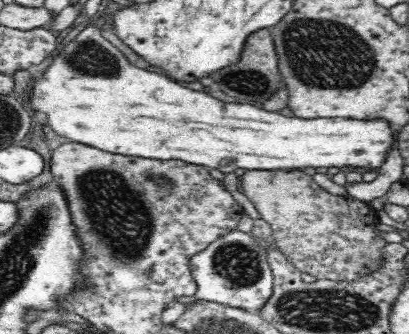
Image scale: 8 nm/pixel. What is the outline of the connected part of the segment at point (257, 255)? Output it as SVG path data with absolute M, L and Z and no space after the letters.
M233 230L217 238L217 242L207 246L207 250L193 256L191 274L197 282L195 300L217 302L231 310L259 312L273 296L273 270L265 250L259 246L253 234L245 234L241 230Z

